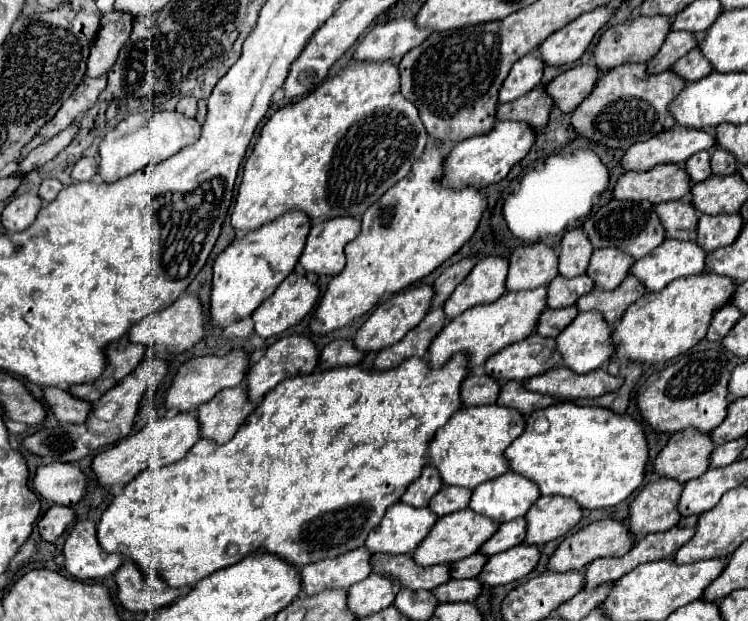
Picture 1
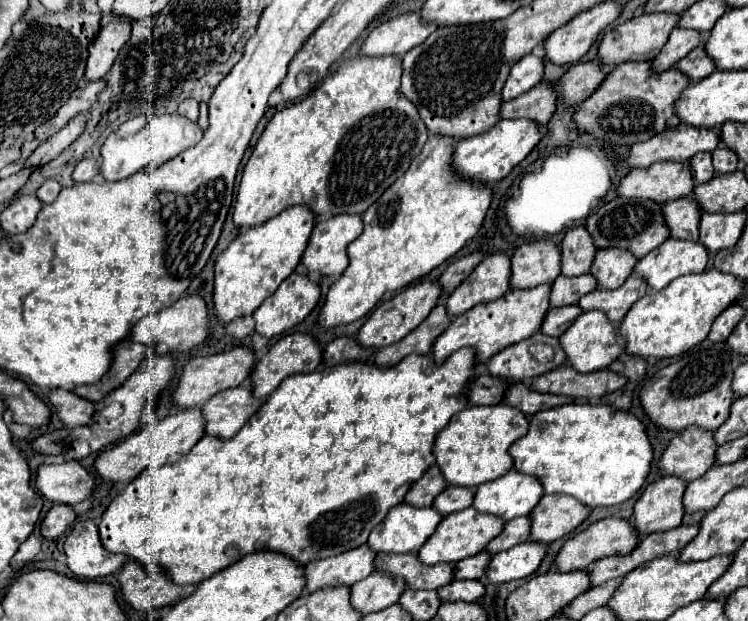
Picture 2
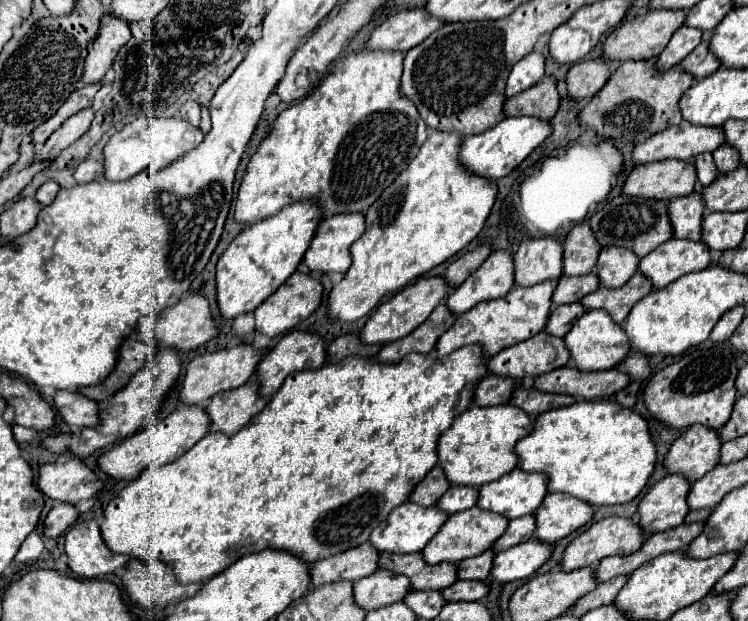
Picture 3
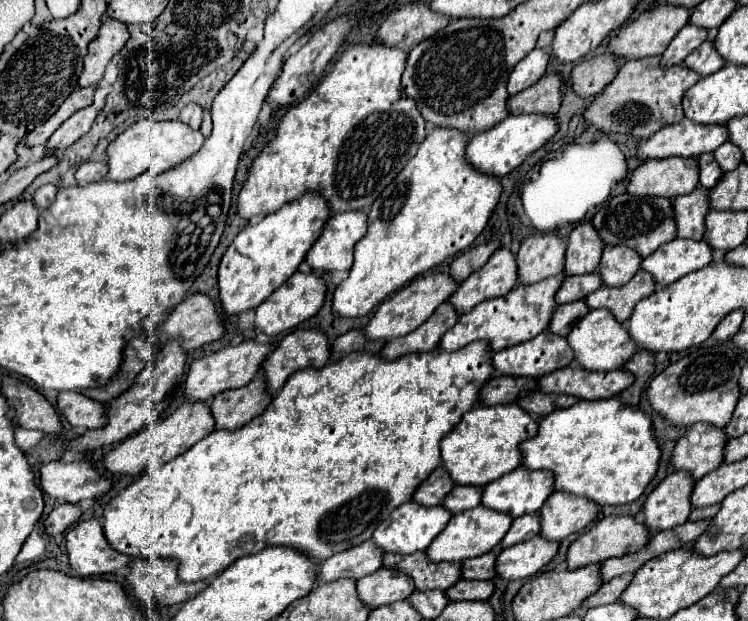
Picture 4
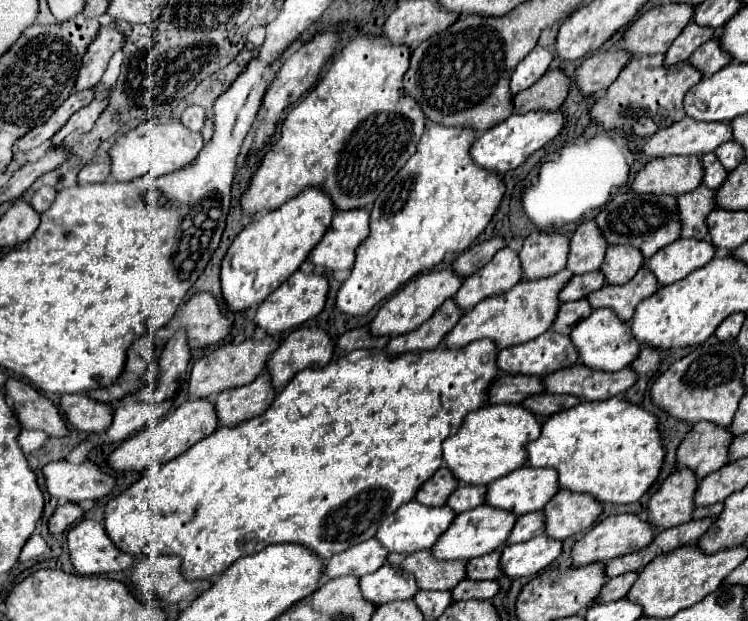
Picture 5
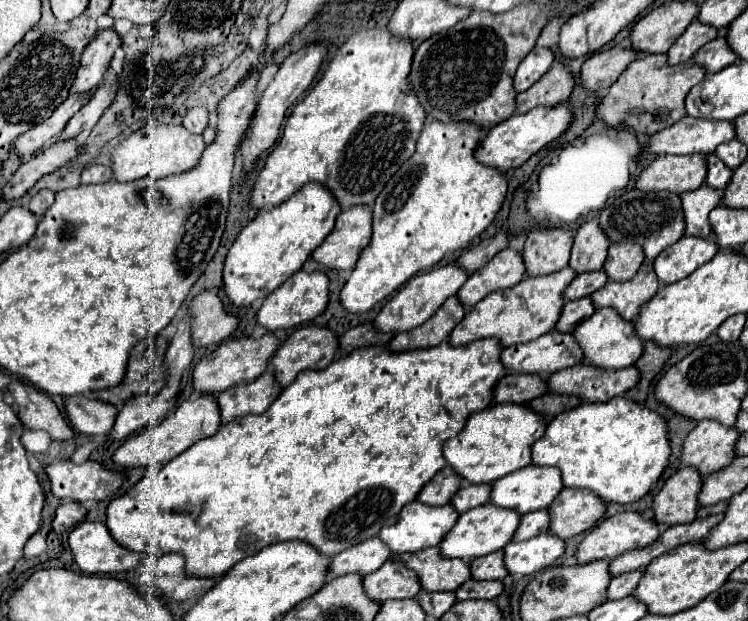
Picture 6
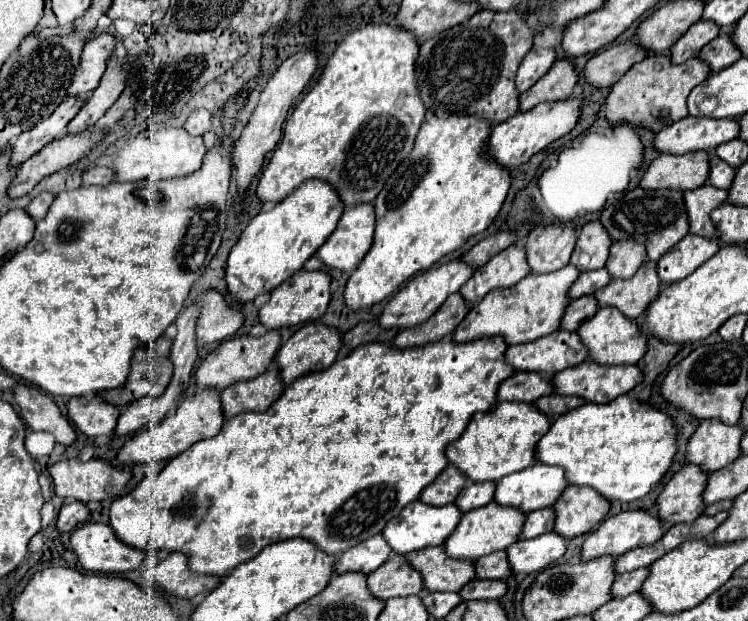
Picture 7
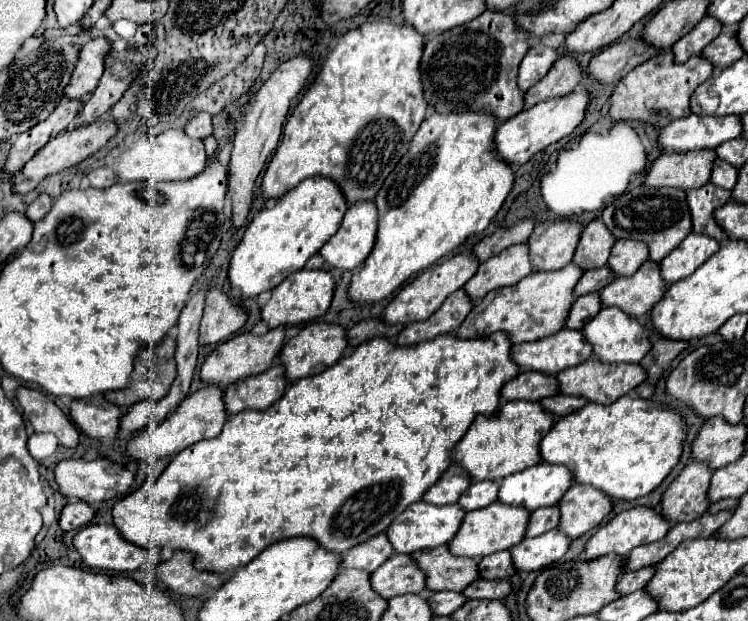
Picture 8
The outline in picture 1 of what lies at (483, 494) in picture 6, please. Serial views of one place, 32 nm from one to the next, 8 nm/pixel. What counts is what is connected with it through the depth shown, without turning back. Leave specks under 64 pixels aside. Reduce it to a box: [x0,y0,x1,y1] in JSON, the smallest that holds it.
[428,486,472,516]

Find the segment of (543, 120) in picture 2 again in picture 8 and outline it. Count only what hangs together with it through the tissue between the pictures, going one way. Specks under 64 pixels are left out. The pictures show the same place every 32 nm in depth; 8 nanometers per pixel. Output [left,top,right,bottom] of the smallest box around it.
[524,56,582,110]

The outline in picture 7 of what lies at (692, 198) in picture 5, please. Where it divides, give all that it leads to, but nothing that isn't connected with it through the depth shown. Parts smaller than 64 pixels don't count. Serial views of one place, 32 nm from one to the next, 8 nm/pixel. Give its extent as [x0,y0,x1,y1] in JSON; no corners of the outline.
[684,184,728,238]

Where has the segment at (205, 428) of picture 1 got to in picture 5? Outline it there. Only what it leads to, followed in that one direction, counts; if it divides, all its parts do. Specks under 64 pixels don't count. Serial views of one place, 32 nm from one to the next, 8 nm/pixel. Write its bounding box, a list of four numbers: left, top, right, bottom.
[214,370,276,426]

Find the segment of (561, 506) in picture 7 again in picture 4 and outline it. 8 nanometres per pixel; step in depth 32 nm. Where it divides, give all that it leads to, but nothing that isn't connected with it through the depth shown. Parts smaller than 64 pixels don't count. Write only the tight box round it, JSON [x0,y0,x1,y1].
[540,492,598,540]

